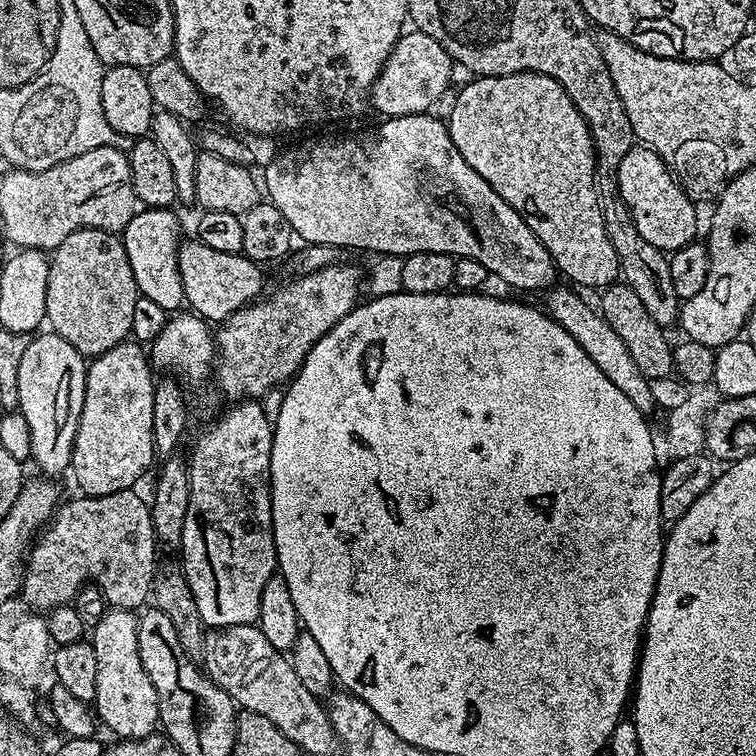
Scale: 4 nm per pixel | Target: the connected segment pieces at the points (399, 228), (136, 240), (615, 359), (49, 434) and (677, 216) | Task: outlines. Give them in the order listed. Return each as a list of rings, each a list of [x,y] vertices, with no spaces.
[[[421,114],[393,116],[380,123],[384,124],[378,125],[372,133],[360,132],[357,136],[336,136],[333,140],[304,144],[297,152],[276,156],[269,162],[268,169],[264,172],[264,180],[262,176],[263,191],[270,203],[278,210],[282,210],[282,214],[286,214],[286,222],[290,222],[293,233],[299,239],[301,236],[304,244],[329,244],[331,248],[341,250],[365,248],[366,251],[372,252],[371,254],[381,256],[405,257],[419,252],[433,252],[434,254],[445,252],[447,256],[453,258],[474,258],[478,262],[482,262],[482,266],[486,266],[486,270],[495,279],[497,276],[502,283],[509,284],[512,288],[521,288],[524,292],[536,292],[539,288],[548,290],[557,283],[558,269],[552,261],[550,250],[546,250],[546,246],[542,246],[542,242],[536,237],[534,230],[530,230],[530,226],[526,226],[526,222],[522,222],[518,210],[514,210],[514,206],[510,206],[504,201],[490,186],[490,182],[486,182],[486,178],[482,178],[482,174],[478,174],[478,170],[474,170],[470,166],[470,162],[466,162],[466,158],[462,158],[462,154],[458,154],[458,146],[454,146],[448,133],[448,125],[443,119],[435,120],[432,114]]]
[[[144,208],[124,227],[122,239],[130,270],[134,270],[137,293],[162,306],[169,314],[185,307],[182,274],[178,268],[178,250],[182,243],[180,220],[172,208]]]
[[[553,287],[547,293],[548,315],[554,322],[558,322],[558,326],[562,326],[562,330],[566,330],[566,334],[570,334],[570,338],[574,338],[574,342],[578,342],[578,346],[582,346],[582,350],[586,350],[590,362],[594,362],[594,366],[598,366],[598,370],[602,370],[602,374],[606,374],[606,378],[610,378],[610,382],[614,382],[614,386],[618,386],[618,390],[622,390],[622,394],[626,394],[626,398],[630,398],[630,402],[634,402],[634,406],[638,406],[640,412],[651,413],[651,408],[656,404],[655,398],[652,397],[653,385],[642,374],[642,370],[634,366],[634,358],[630,358],[630,350],[626,350],[626,342],[618,338],[614,326],[610,326],[610,322],[606,322],[606,318],[600,315],[593,305],[591,308],[579,296],[581,293],[575,287],[560,287]]]
[[[44,330],[29,339],[26,354],[18,366],[18,402],[20,403],[18,411],[22,414],[22,418],[26,418],[26,426],[30,426],[31,463],[36,463],[44,471],[41,473],[45,477],[60,478],[63,472],[65,475],[71,469],[74,438],[78,434],[78,422],[82,418],[82,404],[86,398],[87,373],[86,357],[78,350],[74,350],[74,346],[66,342],[66,338],[56,335],[51,330]]]
[[[639,142],[633,144],[626,158],[622,158],[622,166],[618,166],[616,171],[616,191],[632,215],[634,226],[638,226],[638,234],[642,234],[650,246],[671,254],[697,239],[697,205],[653,148]]]

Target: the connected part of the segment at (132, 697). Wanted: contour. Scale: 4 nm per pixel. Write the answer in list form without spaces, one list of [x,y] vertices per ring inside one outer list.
[[[109,607],[103,618],[90,632],[90,642],[98,658],[98,686],[94,712],[99,723],[104,724],[120,740],[141,740],[153,735],[160,723],[158,690],[150,682],[150,674],[138,658],[139,615],[130,608]]]

